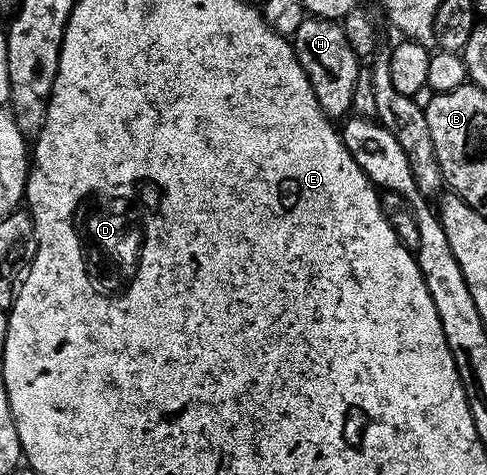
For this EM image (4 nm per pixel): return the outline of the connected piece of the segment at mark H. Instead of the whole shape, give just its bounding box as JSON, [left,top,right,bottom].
[292,16,360,122]

